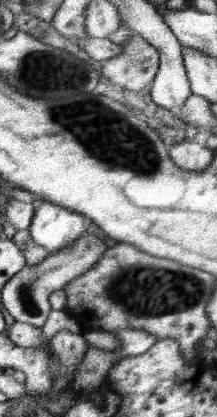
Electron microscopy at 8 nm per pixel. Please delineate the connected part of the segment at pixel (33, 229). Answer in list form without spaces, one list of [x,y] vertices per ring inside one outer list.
[[[44,200],[35,210],[28,232],[34,242],[48,250],[48,254],[56,253],[64,247],[70,248],[85,232],[84,217],[76,211]]]

